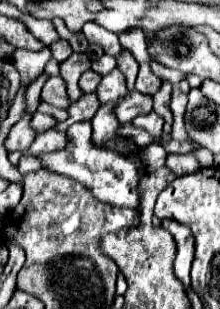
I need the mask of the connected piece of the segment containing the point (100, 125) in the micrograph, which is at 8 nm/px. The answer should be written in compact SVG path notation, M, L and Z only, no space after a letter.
M107 103L101 105L99 111L95 113L95 117L91 119L91 127L93 127L93 141L97 141L99 145L119 137L117 129L121 127L119 123L115 123L115 117L111 115L111 107L115 107L115 103Z

